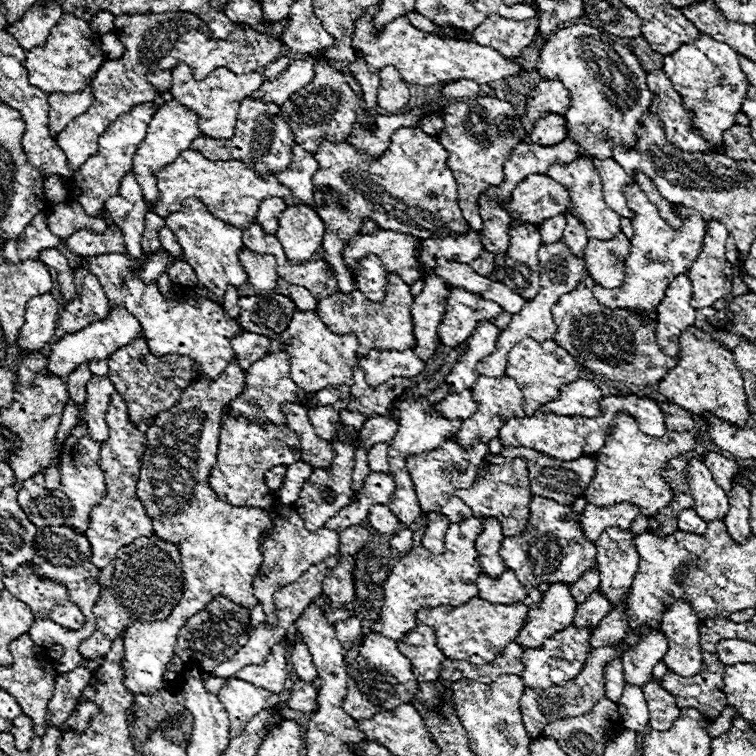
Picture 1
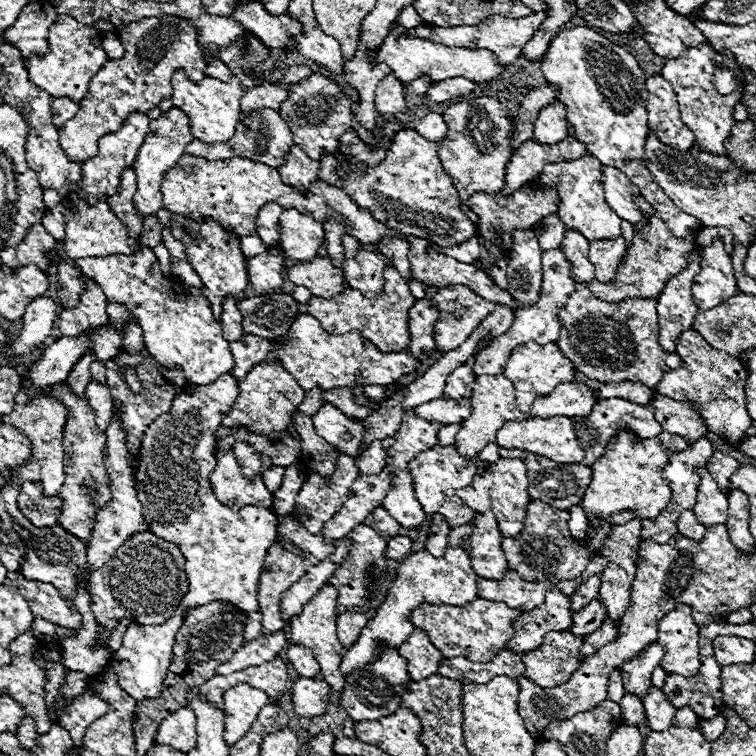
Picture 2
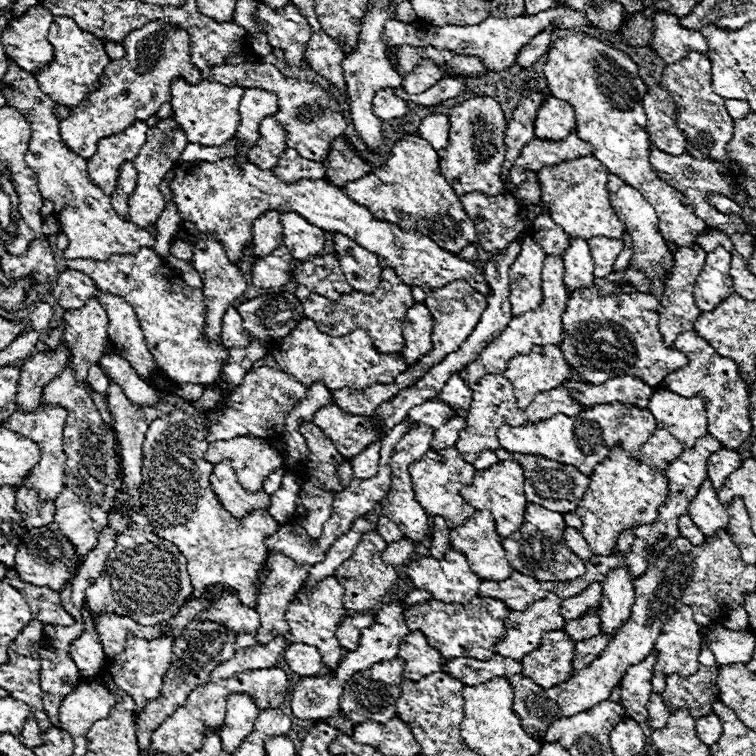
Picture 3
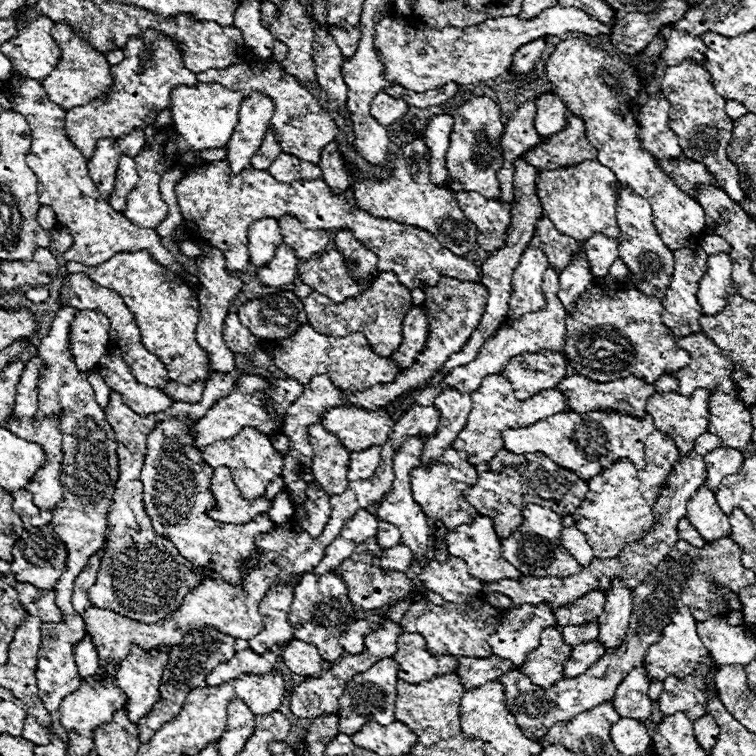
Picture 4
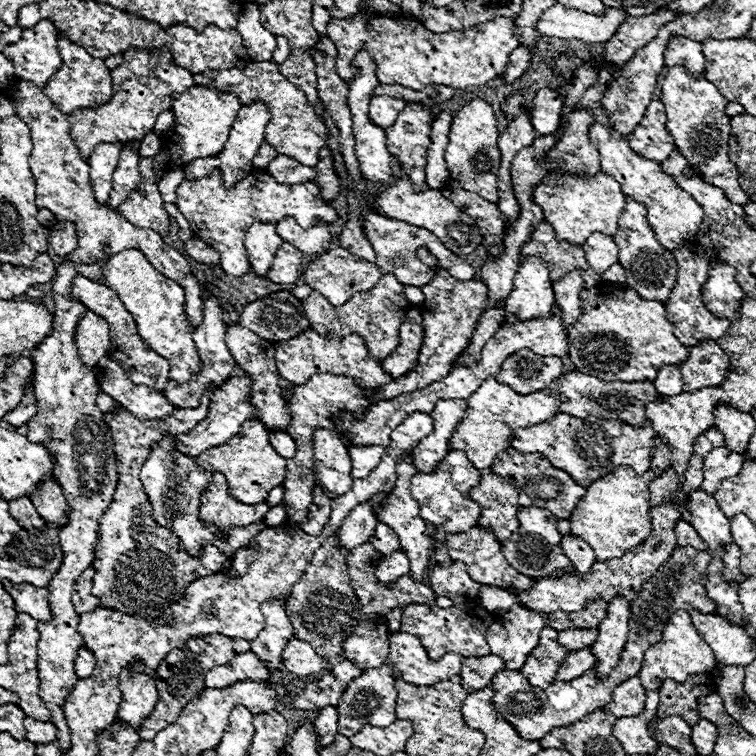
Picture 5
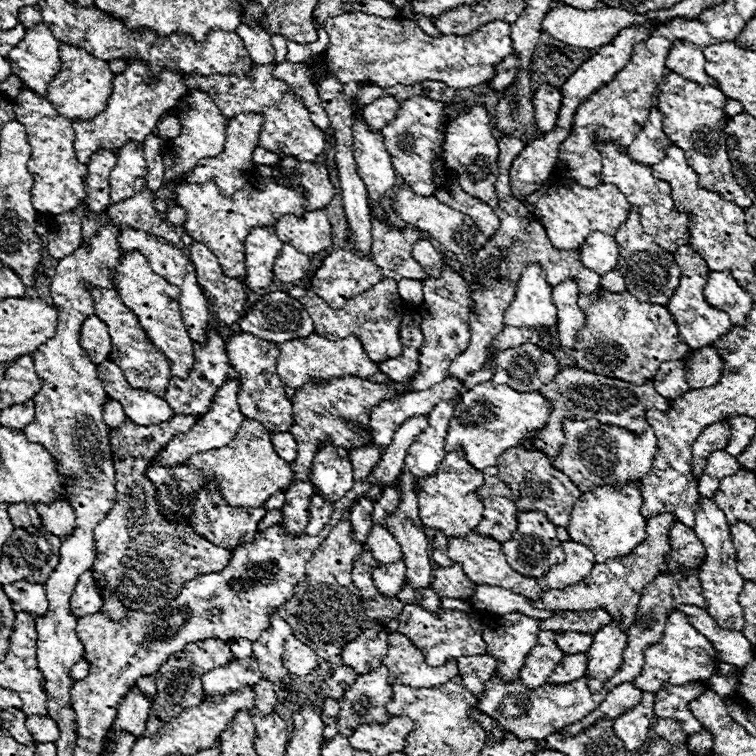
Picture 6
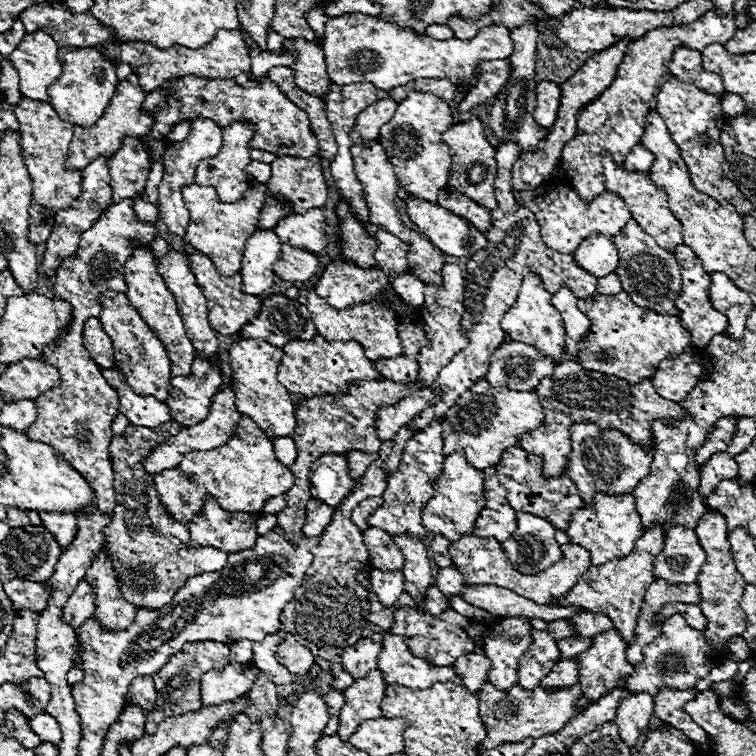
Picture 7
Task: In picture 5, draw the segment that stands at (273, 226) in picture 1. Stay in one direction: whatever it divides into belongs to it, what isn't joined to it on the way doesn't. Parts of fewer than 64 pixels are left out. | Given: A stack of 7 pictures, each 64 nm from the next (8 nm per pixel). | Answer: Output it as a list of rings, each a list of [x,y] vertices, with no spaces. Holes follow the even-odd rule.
[[[256,222],[248,228],[244,246],[248,250],[248,262],[258,276],[266,276],[280,244],[282,238],[276,234],[276,226],[272,222]]]

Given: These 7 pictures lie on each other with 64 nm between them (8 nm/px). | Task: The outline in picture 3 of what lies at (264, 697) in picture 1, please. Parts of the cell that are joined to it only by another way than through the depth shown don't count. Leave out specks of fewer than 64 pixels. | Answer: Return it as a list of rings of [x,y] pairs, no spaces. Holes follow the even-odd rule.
[[[230,694],[226,704],[228,708],[220,738],[222,738],[222,748],[228,754],[232,754],[242,744],[242,740],[252,732],[260,708],[248,694]]]

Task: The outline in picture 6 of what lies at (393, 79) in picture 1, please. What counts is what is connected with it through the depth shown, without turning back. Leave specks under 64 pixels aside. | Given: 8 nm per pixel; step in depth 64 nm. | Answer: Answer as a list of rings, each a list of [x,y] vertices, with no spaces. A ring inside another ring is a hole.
[[[394,96],[376,98],[372,104],[364,106],[364,122],[368,122],[372,130],[380,130],[388,122],[392,122],[392,118],[396,118],[398,108],[400,108],[400,102]]]

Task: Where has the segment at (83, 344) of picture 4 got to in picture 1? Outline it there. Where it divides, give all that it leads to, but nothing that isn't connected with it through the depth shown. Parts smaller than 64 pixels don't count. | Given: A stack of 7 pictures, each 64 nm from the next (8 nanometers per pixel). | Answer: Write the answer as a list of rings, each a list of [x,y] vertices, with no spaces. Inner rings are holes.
[[[82,264],[74,268],[74,282],[76,282],[76,298],[64,304],[58,322],[58,328],[62,328],[68,334],[78,332],[84,326],[104,318],[110,308],[104,288],[100,286],[100,280]],[[82,364],[76,368],[72,374],[66,378],[66,388],[68,388],[68,404],[82,408],[86,402],[86,384],[92,378],[92,372],[88,370],[88,364]]]

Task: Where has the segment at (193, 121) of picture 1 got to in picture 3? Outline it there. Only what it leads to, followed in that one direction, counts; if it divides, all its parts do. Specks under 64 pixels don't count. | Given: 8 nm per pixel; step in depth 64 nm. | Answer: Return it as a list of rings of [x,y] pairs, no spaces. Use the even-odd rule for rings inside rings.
[[[174,114],[166,120],[160,120],[152,128],[148,128],[146,144],[140,148],[140,154],[134,158],[134,168],[138,172],[138,186],[128,200],[130,220],[136,222],[140,228],[146,228],[148,224],[154,224],[158,220],[158,216],[162,214],[162,210],[166,208],[166,202],[164,202],[162,192],[160,192],[160,182],[176,166],[176,162],[180,160],[180,154],[182,154],[186,144],[188,144],[188,138],[186,138],[184,130],[180,130],[180,124],[174,120]]]

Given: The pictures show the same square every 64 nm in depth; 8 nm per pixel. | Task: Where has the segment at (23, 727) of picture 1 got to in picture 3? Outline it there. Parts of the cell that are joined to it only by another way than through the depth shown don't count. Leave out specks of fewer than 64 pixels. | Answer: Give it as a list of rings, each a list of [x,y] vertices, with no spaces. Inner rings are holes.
[[[28,716],[28,718],[26,718],[24,728],[22,728],[22,732],[20,732],[20,742],[24,742],[28,748],[40,746],[40,742],[42,742],[42,732],[38,730],[38,724],[36,724],[34,716]]]

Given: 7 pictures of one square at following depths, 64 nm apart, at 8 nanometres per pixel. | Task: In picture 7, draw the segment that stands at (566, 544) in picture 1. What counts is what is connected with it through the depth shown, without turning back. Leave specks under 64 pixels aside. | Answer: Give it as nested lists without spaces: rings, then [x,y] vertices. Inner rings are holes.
[[[516,512],[516,518],[516,532],[502,544],[512,568],[534,576],[562,560],[560,544],[554,538],[556,528],[548,520],[524,512]]]

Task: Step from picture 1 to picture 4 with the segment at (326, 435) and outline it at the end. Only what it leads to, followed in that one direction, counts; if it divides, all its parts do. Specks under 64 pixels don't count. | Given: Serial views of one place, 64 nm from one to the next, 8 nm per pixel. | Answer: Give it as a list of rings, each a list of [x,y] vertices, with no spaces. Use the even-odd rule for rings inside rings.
[[[336,406],[322,414],[322,426],[336,434],[348,452],[356,452],[372,444],[382,446],[394,422],[388,418],[384,408],[366,412],[358,408]]]

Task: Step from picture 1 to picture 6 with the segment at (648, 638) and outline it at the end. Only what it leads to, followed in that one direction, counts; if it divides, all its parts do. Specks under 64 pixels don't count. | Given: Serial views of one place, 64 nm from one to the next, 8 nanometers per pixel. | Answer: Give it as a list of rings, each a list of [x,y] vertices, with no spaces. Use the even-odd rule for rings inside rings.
[[[624,682],[622,686],[616,686],[616,690],[612,690],[606,696],[606,700],[592,714],[582,718],[580,722],[574,722],[574,724],[566,726],[562,732],[572,736],[572,734],[578,734],[580,730],[584,730],[586,726],[594,724],[598,718],[612,718],[614,720],[620,714],[624,714],[630,708],[634,708],[636,704],[640,704],[640,700],[642,700],[642,690],[638,686],[634,686],[632,682]]]

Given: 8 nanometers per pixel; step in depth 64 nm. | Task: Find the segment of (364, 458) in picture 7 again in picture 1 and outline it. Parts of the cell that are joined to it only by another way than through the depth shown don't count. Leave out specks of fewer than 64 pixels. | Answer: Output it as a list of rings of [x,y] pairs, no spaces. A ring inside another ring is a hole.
[[[376,444],[372,446],[372,450],[368,452],[368,466],[372,472],[390,472],[388,466],[388,444]]]

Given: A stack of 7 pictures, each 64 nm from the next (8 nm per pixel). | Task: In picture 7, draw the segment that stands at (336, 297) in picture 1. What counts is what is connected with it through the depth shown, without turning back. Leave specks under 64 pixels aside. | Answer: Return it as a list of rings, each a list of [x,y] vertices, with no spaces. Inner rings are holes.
[[[306,286],[300,290],[300,304],[304,304],[310,312],[310,318],[318,330],[318,334],[322,338],[326,338],[328,342],[334,340],[356,340],[362,344],[366,356],[376,362],[380,358],[394,358],[396,354],[402,354],[402,344],[398,338],[398,314],[394,312],[392,302],[386,300],[372,300],[372,302],[364,302],[360,306],[348,306],[344,310],[334,310],[332,306],[328,306],[328,302],[324,298],[320,298],[312,286]]]

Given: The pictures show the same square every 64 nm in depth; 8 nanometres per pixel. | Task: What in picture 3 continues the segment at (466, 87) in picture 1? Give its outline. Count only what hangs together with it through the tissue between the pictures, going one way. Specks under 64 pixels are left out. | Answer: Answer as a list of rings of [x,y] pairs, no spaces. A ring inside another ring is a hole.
[[[444,78],[444,80],[436,82],[432,88],[428,88],[426,92],[422,92],[422,94],[418,94],[418,96],[416,96],[416,94],[410,96],[410,94],[404,92],[402,88],[396,90],[396,94],[398,94],[400,98],[412,100],[412,102],[422,104],[422,106],[438,106],[438,104],[444,102],[444,100],[450,100],[450,98],[460,96],[464,90],[466,90],[466,80],[462,80],[462,78]]]

